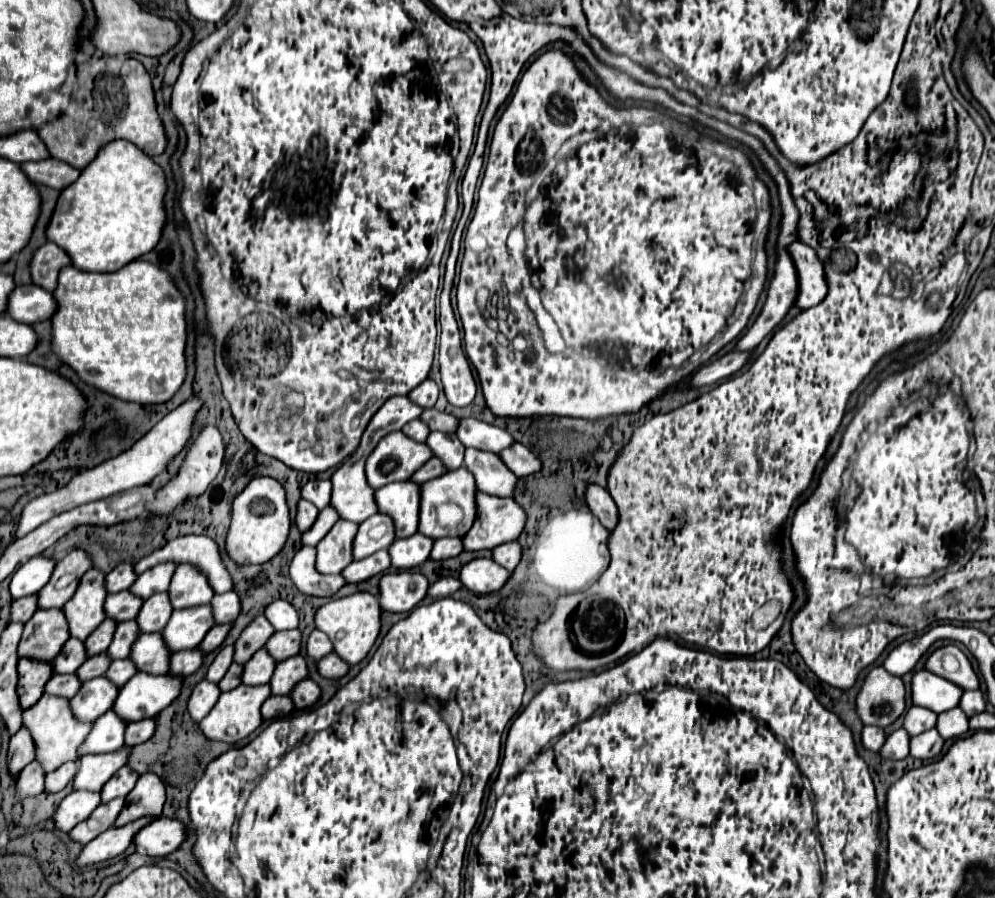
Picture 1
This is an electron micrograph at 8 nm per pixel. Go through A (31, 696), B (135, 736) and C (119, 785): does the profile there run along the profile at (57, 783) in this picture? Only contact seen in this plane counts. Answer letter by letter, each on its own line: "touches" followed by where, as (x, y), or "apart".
A: apart
B: apart
C: apart

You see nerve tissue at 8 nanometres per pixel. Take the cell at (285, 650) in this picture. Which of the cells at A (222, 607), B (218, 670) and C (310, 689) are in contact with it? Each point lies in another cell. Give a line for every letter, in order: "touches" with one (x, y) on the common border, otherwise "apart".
A: apart
B: apart
C: apart

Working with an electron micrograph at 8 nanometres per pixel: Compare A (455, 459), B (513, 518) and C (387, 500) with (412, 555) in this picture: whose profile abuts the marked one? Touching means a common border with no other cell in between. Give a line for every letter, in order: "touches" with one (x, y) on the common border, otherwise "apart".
A: apart
B: apart
C: touches (406, 537)

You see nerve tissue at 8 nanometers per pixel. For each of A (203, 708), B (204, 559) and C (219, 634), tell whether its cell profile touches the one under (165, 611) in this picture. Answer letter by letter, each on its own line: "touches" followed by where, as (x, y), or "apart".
A: apart
B: apart
C: apart

